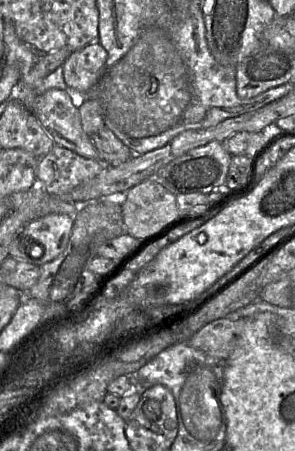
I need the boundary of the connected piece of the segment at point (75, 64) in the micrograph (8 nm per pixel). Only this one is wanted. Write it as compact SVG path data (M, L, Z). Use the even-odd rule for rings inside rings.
M91 43L74 51L63 64L66 85L85 94L102 77L105 71L107 51L99 43Z

